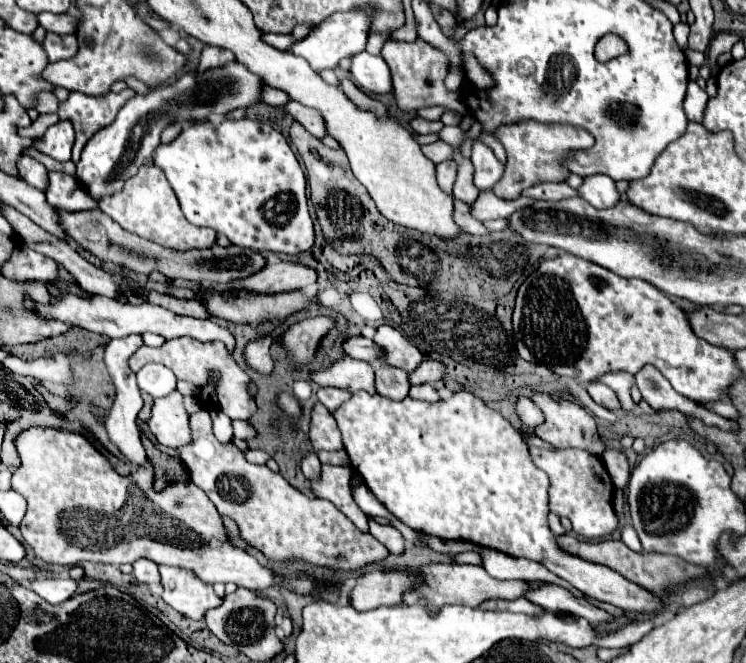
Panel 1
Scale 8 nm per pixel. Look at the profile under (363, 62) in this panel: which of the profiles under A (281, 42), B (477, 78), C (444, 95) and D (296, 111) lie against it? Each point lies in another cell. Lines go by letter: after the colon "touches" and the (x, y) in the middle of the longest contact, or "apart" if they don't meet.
A: apart
B: apart
C: touches (390, 72)
D: apart

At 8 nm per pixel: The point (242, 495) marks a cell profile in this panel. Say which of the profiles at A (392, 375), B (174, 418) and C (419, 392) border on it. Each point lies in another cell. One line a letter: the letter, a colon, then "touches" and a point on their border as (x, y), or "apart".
A: apart
B: touches (190, 434)
C: apart

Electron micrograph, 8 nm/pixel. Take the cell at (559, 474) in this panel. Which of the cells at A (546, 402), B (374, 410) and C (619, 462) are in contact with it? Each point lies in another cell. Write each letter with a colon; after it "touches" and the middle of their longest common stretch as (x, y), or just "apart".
A: touches (580, 448)
B: touches (545, 474)
C: touches (607, 471)

